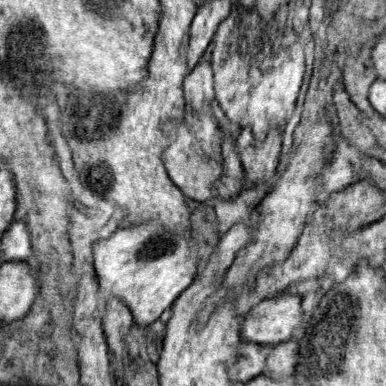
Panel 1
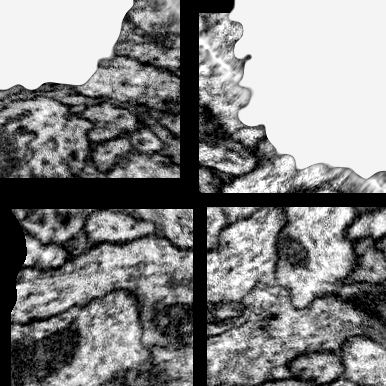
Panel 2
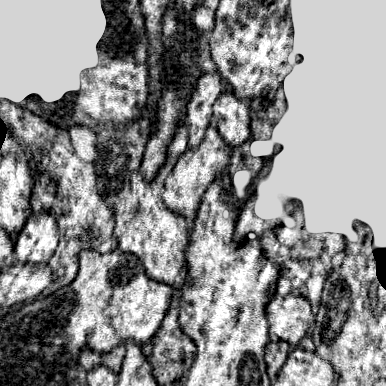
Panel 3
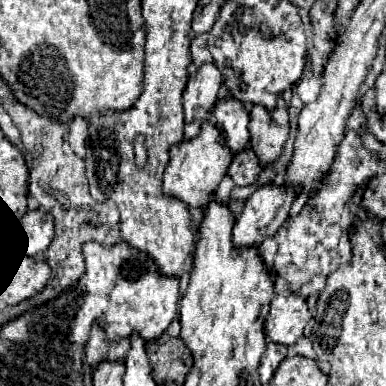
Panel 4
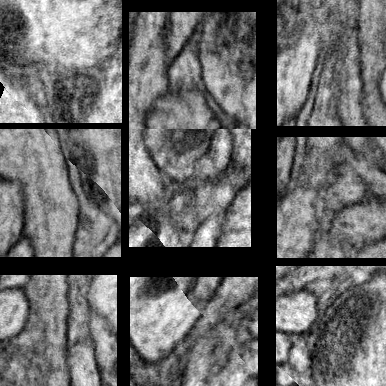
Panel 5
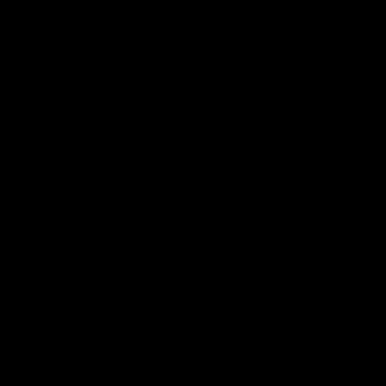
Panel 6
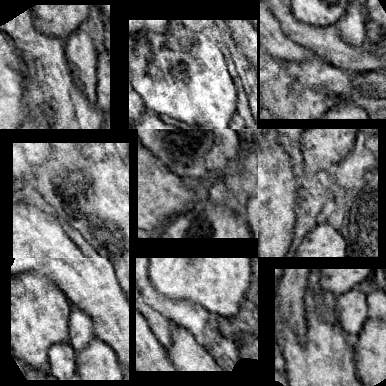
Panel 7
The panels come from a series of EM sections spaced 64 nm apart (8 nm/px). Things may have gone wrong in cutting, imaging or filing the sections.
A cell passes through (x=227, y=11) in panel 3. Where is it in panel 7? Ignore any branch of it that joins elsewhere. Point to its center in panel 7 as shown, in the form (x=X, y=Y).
(x=182, y=74)

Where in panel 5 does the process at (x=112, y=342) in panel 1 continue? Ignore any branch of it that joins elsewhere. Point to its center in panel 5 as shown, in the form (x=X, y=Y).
(x=108, y=348)

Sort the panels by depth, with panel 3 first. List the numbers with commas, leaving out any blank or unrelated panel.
3, 4, 2, 1, 5, 7

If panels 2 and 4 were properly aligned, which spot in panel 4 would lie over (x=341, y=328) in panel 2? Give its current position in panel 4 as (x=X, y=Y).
(x=56, y=272)

